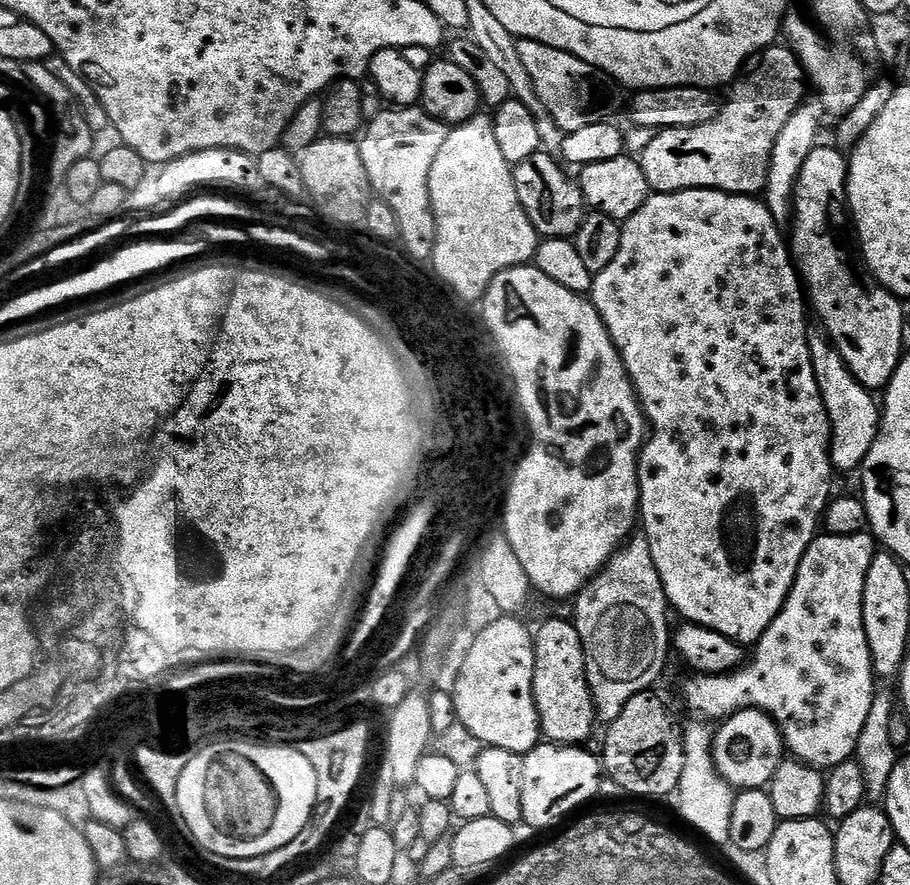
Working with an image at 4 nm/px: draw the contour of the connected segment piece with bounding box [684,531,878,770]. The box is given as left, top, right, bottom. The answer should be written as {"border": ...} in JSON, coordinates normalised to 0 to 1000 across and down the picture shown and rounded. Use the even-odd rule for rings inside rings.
{"border":[[[953,600],[944,601],[937,606],[898,605],[881,631],[879,643],[875,650],[874,658],[870,659],[870,666],[864,676],[862,687],[851,698],[851,703],[846,703],[844,711],[836,716],[835,722],[831,724],[818,749],[812,755],[807,756],[805,759],[795,759],[788,764],[757,763],[757,768],[752,773],[752,791],[756,794],[757,802],[766,805],[769,808],[766,810],[778,811],[774,809],[780,809],[787,814],[786,816],[791,816],[807,808],[809,805],[820,803],[822,800],[834,800],[857,823],[863,846],[874,858],[880,859],[882,863],[890,863],[895,868],[909,870],[921,866],[925,861],[937,858],[941,853],[943,834],[947,829],[947,820],[952,820],[952,811],[956,811],[956,798],[960,793],[960,789],[965,785],[965,777],[963,777],[965,765],[958,757],[958,740],[956,739],[956,730],[952,725],[952,712],[949,711],[949,699],[947,698],[947,680],[949,679],[952,649],[956,644],[956,635],[963,628],[964,623],[964,611]]]}

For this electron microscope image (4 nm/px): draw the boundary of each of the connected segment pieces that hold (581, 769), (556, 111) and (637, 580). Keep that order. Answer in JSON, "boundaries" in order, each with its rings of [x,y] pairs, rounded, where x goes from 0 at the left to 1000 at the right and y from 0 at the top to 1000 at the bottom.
{"boundaries":[[[[595,838],[588,847],[576,854],[574,866],[574,920],[575,930],[585,936],[602,936],[641,911],[659,895],[662,863],[637,843],[621,843]]],[[[586,44],[567,45],[567,54],[575,77],[584,86],[584,95],[592,114],[600,120],[621,153],[643,142],[663,139],[669,132],[667,130],[677,118],[679,102],[665,89],[653,85],[646,72],[631,61],[607,55]]],[[[707,603],[696,605],[693,608],[682,615],[681,620],[676,624],[665,637],[663,644],[655,651],[651,652],[651,656],[642,663],[632,675],[633,696],[631,695],[631,704],[635,712],[635,721],[640,721],[640,734],[644,744],[644,766],[648,775],[648,784],[653,789],[653,798],[655,799],[655,812],[659,816],[671,816],[675,811],[679,811],[679,807],[684,807],[684,802],[688,798],[688,793],[692,793],[692,789],[697,789],[697,784],[702,782],[711,782],[718,776],[716,772],[724,766],[730,759],[730,749],[736,742],[736,708],[734,710],[734,692],[736,696],[736,684],[734,677],[730,673],[730,663],[727,662],[727,653],[723,649],[723,644],[719,640],[719,626],[714,626],[714,612]]]]}

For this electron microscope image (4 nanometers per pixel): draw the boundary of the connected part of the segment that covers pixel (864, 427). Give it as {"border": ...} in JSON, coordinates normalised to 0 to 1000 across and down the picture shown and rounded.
{"border":[[[893,374],[888,382],[892,397],[895,427],[899,432],[899,441],[903,445],[903,454],[910,469],[912,489],[912,510],[914,527],[920,534],[940,534],[948,524],[952,513],[956,513],[956,504],[960,504],[963,492],[967,485],[968,458],[955,440],[948,438],[941,431],[938,423],[930,414],[925,400],[916,392],[904,374]]]}

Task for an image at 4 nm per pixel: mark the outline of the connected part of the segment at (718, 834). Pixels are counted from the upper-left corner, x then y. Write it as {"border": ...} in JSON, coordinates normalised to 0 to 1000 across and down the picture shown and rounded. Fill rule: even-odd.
{"border":[[[765,816],[757,823],[751,824],[752,828],[752,864],[749,866],[749,879],[745,892],[747,899],[747,918],[752,921],[752,927],[756,931],[762,931],[771,944],[778,949],[784,949],[787,954],[799,955],[803,947],[803,918],[807,903],[807,890],[791,877],[787,869],[786,859],[782,855],[782,837],[785,833],[784,824],[778,824],[774,816]]]}

